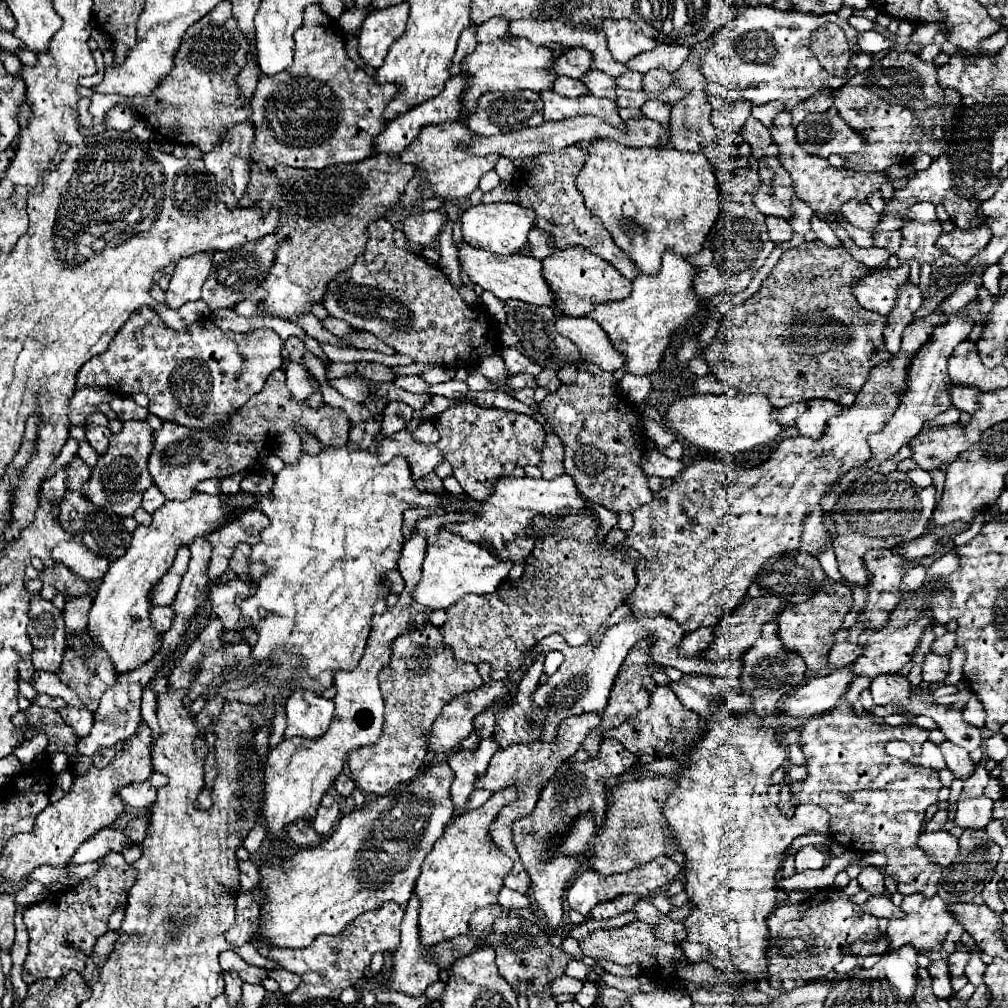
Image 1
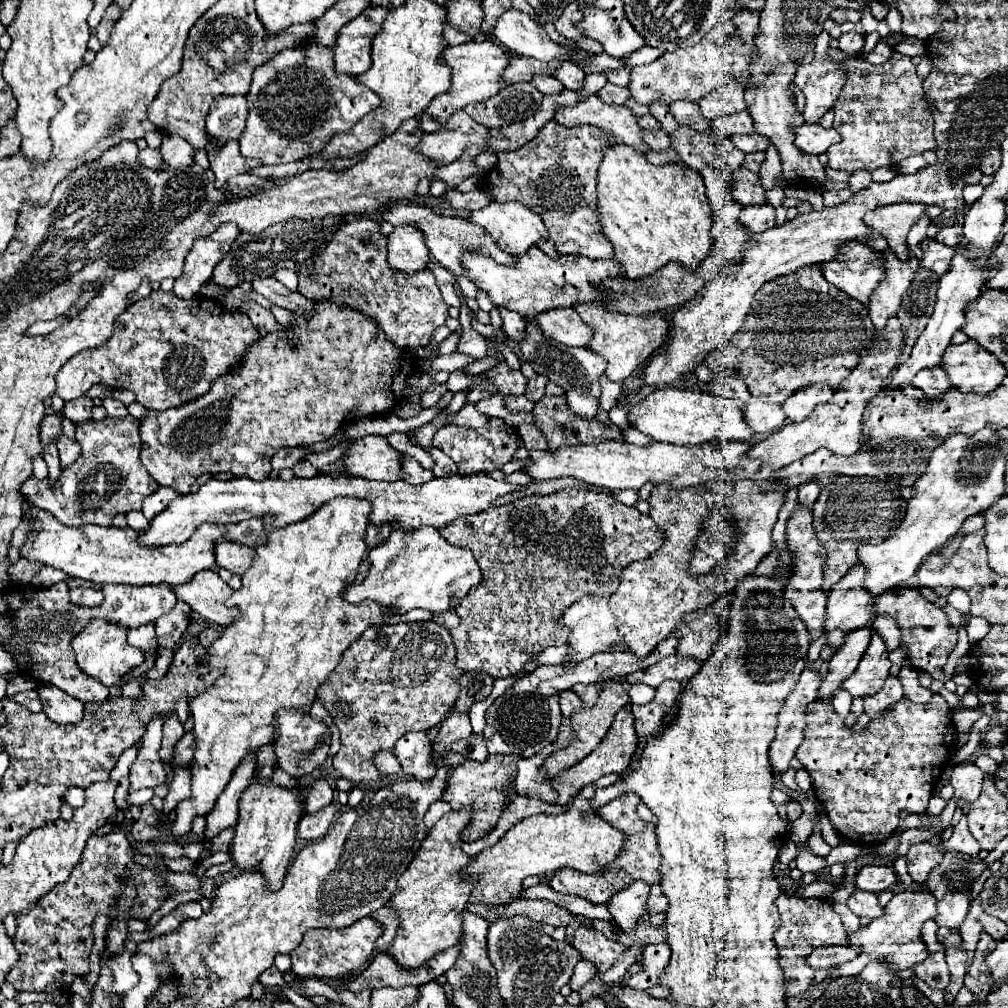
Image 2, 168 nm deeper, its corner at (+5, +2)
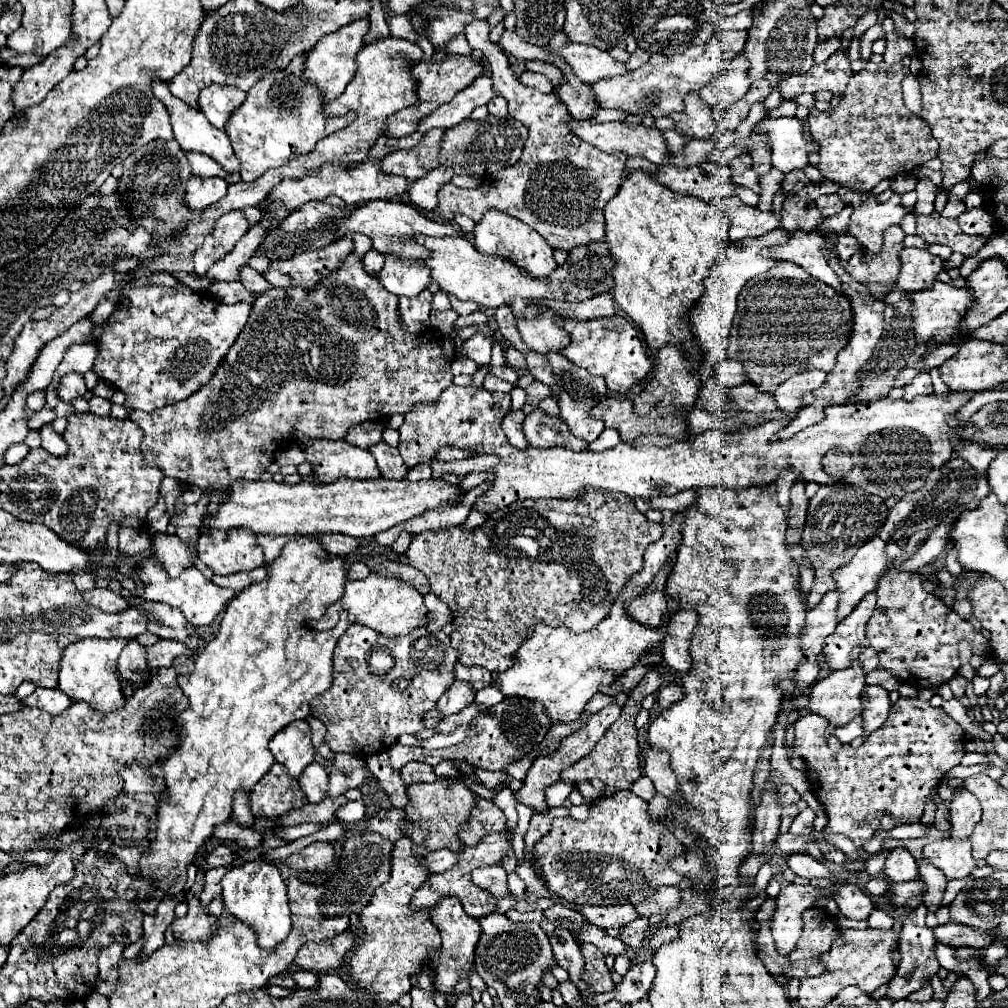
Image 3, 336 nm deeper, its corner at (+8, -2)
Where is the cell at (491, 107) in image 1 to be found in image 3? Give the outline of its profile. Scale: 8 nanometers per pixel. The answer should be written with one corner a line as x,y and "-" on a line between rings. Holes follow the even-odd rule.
495,97
495,99
491,99
491,101
487,103
487,109
489,109
489,115
499,117
499,119
503,119
503,117
509,115
509,113
507,113
507,101
505,101
503,97

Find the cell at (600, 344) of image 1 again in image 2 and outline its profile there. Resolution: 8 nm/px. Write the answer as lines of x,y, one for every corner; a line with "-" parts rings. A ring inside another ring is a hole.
550,309
534,317
540,331
558,343
570,347
584,347
590,341
590,327
578,317
574,309

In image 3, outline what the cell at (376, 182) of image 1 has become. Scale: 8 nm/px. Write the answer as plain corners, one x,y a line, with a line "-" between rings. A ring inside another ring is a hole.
155,81
153,83
153,93
159,101
163,101
163,105
167,107
169,115
171,115
171,125
173,125
173,137
177,139
177,143
185,149
185,151
201,151
205,155
209,155
213,161
217,161
227,173
237,173
239,171
239,159
235,157
233,149
231,149
231,143
229,143
229,137
225,131
221,129
215,129
199,109
191,109
187,103
183,103
181,99
173,97
169,93
169,87
167,87
167,81

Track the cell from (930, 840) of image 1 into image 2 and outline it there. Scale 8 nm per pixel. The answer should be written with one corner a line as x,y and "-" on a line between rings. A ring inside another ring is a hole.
916,843
906,853
908,873
912,881
918,883
922,883
940,861
942,861
942,853
938,853
938,847
932,843

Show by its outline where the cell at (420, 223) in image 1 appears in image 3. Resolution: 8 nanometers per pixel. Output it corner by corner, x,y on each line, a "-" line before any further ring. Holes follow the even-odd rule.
393,253
385,255
385,265
379,271
381,285
393,295
415,297
431,283
431,269
419,259
395,257

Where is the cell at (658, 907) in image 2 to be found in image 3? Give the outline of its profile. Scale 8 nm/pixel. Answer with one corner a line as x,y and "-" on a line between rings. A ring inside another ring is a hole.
639,917
633,923
629,923
629,925
623,927
621,939
623,939
625,945
629,945
633,949
639,949
643,945
643,939
645,939
645,931
647,929
649,929
649,919
647,917

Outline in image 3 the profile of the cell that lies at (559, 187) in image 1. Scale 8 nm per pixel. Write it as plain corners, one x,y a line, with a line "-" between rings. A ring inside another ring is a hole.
473,21
467,25
465,37
473,49
483,51
483,57
491,69
491,79
497,95
509,103
509,115
527,125
529,137
521,159
509,169
499,173
487,173
481,185
475,189
459,189
445,183
439,189
439,213
451,221
455,213
463,213
473,221
479,221
487,209
505,211
519,221
533,227
553,249
571,251
579,245
591,245
593,241
605,239
605,203
615,197
623,179
625,153
603,153
601,149
587,145
575,137
567,125
569,111
561,105
555,95
539,93
537,89
525,87
509,67
503,51
489,41
489,23

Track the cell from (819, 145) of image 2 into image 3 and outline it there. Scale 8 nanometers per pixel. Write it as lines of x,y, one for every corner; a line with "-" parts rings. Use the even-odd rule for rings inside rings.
763,119
757,123
755,133
765,131
771,137
773,167
781,173
803,169
809,165
809,153
817,153
815,141
805,139
803,123
799,119

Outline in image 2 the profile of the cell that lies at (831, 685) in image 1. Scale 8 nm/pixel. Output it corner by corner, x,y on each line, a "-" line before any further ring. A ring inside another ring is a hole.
872,621
844,637
842,647
832,655
828,663
828,677
822,681
818,699
832,697
832,693
840,689
842,681
850,677
850,673
854,673
854,669
858,667
858,661
862,659
862,653
870,645
870,637
872,637

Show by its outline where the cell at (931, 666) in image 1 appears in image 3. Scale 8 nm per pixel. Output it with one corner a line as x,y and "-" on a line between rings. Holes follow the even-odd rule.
891,569
877,586
877,603
871,621
867,623
867,639
879,653
881,669
889,669
903,683
913,687
939,687
951,681
959,669
957,641
969,635
975,655
987,653
987,639
961,619
941,599
923,591
921,575

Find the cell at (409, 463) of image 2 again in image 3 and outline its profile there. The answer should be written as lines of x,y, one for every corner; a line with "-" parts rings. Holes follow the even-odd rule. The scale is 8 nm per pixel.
381,441
381,443
377,443
375,447
371,447
371,453
373,453
373,457
377,459
381,477
385,477
385,479
395,479
395,481
407,477
409,469
407,469
407,465
403,465
403,459
401,459
401,455
399,455
397,449
387,447
387,445

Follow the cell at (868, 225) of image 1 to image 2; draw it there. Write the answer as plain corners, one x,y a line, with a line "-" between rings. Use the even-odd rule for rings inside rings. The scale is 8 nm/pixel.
842,189
842,191
824,191
824,193
822,193
822,197
824,197
824,207
840,205
840,203
844,203
850,195
852,195
850,189

